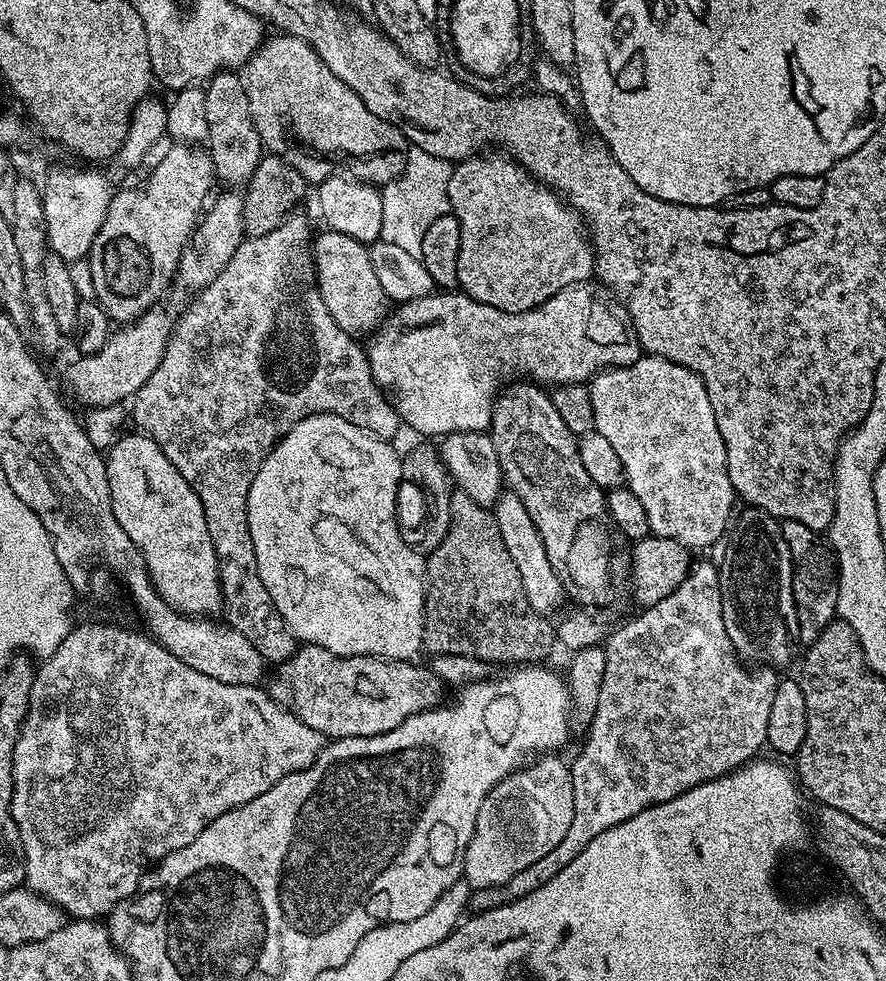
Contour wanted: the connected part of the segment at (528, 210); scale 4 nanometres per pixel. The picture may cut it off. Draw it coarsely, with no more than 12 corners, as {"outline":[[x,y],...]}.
{"outline":[[507,154],[453,174],[459,291],[529,312],[591,281],[579,212]]}

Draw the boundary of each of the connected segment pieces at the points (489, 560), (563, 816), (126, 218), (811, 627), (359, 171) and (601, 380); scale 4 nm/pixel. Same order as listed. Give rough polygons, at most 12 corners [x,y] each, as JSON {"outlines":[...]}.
{"outlines":[[[453,491],[426,556],[424,648],[547,661],[495,515]],[[544,754],[498,781],[466,846],[473,890],[566,838],[569,765]],[[174,144],[113,195],[88,255],[97,303],[131,322],[171,288],[215,185]],[[781,523],[790,546],[795,635],[812,644],[837,619],[836,557],[825,537]],[[309,44],[242,69],[265,149],[309,182],[397,180],[408,139]],[[644,354],[590,381],[649,533],[719,545],[737,503],[706,386]]]}

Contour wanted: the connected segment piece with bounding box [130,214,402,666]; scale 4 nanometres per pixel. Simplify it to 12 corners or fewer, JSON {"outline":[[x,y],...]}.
{"outline":[[301,214],[176,321],[130,420],[202,502],[227,627],[298,641],[250,542],[302,418],[402,428]]}

